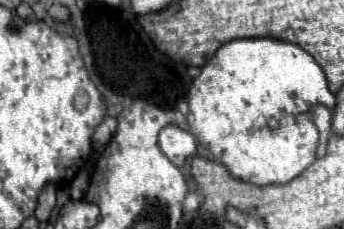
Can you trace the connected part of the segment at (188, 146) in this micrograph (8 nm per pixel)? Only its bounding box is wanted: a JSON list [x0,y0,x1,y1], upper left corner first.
[157,124,195,166]

